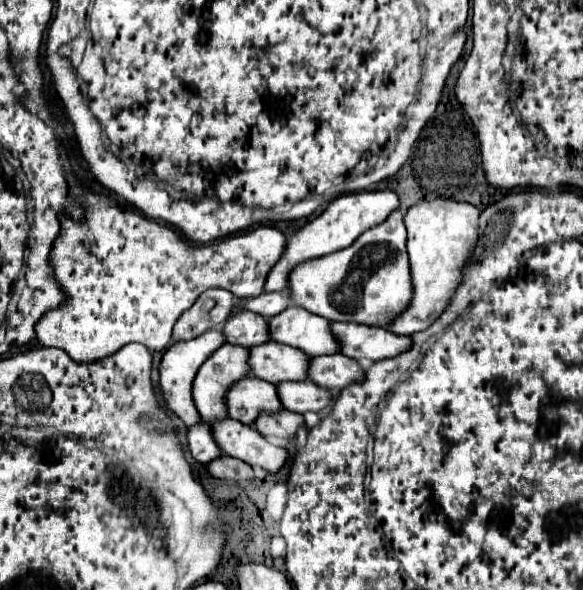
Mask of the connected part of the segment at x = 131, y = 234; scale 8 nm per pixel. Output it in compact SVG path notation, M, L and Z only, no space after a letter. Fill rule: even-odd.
M68 176L68 180L70 194L80 198L86 206L86 222L76 224L70 218L62 218L62 234L54 244L50 262L54 262L58 284L66 290L66 304L56 312L46 314L46 318L38 322L36 338L44 346L66 350L76 362L94 362L106 358L130 342L140 342L152 352L168 348L172 342L170 336L174 322L208 288L224 288L238 298L254 298L262 294L266 274L270 272L270 266L278 262L286 244L286 238L280 230L272 226L258 226L246 234L192 248L172 228L158 224L140 212L122 212L120 206L108 196L86 192L74 180L74 176ZM92 242L98 246L96 254L90 254Z

